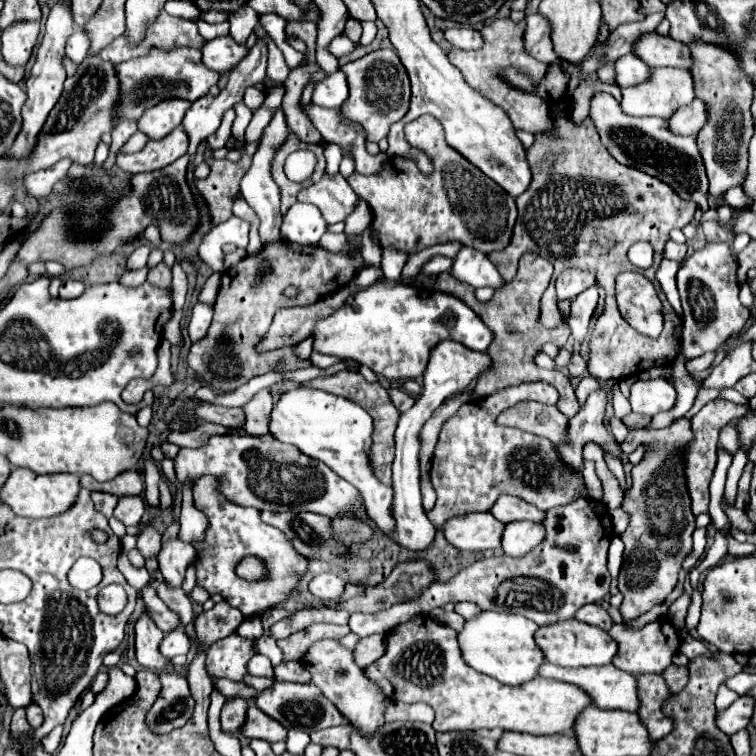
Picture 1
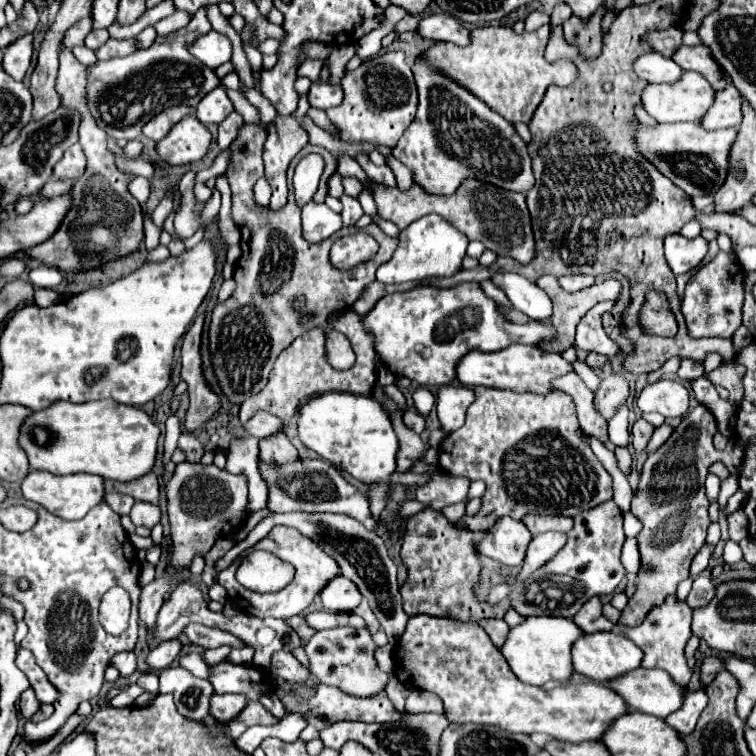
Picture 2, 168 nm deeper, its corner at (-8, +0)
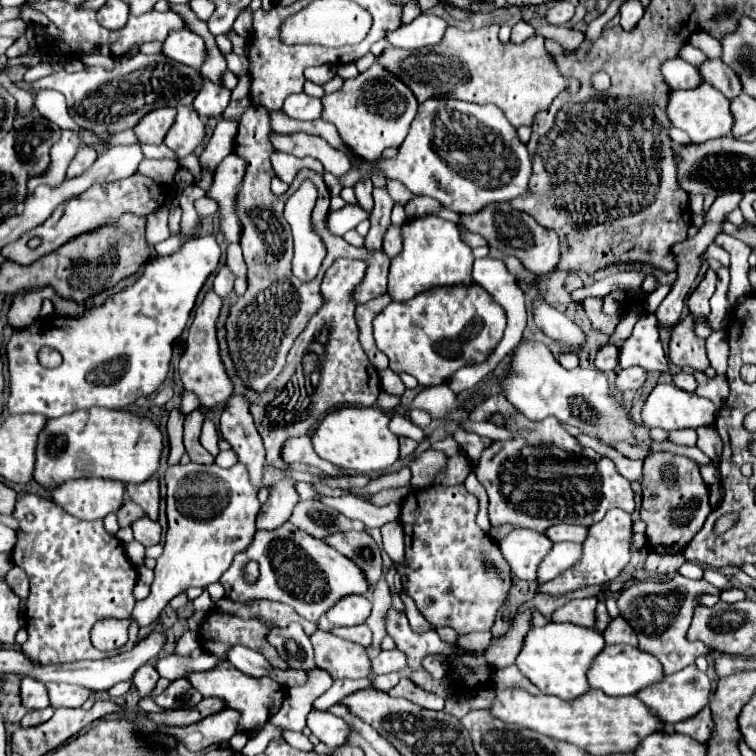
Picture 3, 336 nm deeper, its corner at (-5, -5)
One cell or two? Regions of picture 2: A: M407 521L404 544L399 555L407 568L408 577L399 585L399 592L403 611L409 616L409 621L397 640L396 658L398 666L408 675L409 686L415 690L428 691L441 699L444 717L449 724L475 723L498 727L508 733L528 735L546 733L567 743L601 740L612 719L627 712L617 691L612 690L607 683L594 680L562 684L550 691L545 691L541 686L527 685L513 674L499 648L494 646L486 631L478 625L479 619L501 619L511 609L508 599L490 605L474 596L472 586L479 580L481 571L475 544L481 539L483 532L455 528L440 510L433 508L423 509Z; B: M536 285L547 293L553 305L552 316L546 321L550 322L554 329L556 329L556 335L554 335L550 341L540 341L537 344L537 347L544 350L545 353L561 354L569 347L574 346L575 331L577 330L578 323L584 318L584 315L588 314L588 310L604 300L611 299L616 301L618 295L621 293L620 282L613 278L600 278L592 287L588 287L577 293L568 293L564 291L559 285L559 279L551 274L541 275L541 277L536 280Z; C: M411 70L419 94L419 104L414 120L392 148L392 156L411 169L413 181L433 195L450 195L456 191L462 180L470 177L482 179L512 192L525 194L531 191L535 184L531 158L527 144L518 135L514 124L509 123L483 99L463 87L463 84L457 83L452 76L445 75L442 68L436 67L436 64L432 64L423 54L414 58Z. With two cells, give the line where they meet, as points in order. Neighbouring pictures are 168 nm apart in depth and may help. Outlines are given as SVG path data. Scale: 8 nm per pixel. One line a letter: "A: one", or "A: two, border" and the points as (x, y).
A: two, border (409, 616), (417, 613), (426, 613), (476, 622)
B: one
C: one

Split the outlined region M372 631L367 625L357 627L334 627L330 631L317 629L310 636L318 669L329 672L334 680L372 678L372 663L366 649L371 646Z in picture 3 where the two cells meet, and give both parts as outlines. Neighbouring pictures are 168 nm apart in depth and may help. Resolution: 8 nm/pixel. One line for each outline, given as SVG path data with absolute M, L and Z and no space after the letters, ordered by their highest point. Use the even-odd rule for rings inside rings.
M358 625L357 627L334 627L330 630L334 636L339 638L344 638L344 640L349 640L354 642L354 644L359 644L361 647L367 649L371 646L371 630L367 625Z
M321 628L310 636L310 642L318 669L329 672L334 680L372 678L372 660L361 645Z

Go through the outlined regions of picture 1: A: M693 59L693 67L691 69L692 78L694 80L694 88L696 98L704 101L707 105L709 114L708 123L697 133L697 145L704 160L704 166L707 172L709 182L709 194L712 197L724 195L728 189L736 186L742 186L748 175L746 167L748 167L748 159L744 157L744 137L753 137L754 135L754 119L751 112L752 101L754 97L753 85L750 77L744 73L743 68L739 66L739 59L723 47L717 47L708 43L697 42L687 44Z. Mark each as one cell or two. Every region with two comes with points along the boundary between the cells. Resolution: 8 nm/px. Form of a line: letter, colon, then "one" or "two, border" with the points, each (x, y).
A: one

